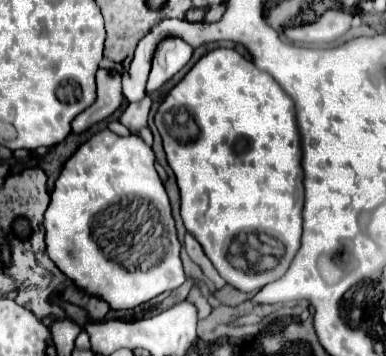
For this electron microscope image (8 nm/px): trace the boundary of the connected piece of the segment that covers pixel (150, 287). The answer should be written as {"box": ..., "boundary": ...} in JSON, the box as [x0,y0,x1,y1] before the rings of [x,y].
{"box":[44,130,184,310],"boundary":[[[102,130],[98,134],[94,134],[88,142],[84,142],[76,152],[74,156],[64,164],[56,184],[54,184],[54,192],[50,196],[50,206],[44,214],[44,228],[46,228],[46,252],[48,256],[52,258],[52,262],[70,278],[78,284],[78,288],[82,290],[88,290],[90,294],[96,294],[96,296],[102,296],[110,308],[114,310],[130,310],[130,308],[136,308],[138,304],[142,302],[148,302],[152,300],[154,296],[162,294],[162,292],[168,292],[168,290],[176,290],[182,282],[184,282],[184,268],[182,268],[182,260],[180,260],[180,250],[182,250],[182,244],[178,240],[178,234],[176,234],[176,226],[174,226],[174,218],[172,218],[172,208],[170,208],[170,200],[168,200],[168,194],[166,194],[166,188],[156,172],[156,154],[152,150],[152,146],[148,146],[140,136],[118,136],[110,130]]]}

